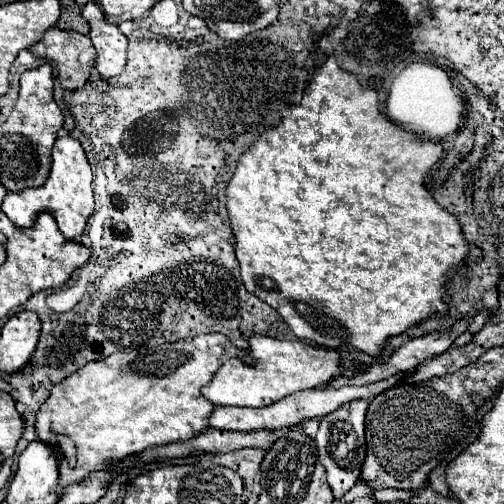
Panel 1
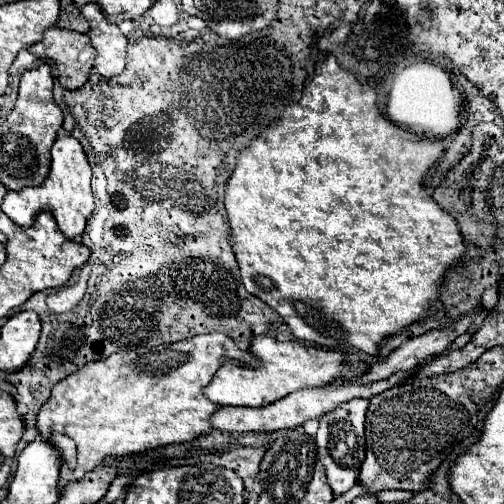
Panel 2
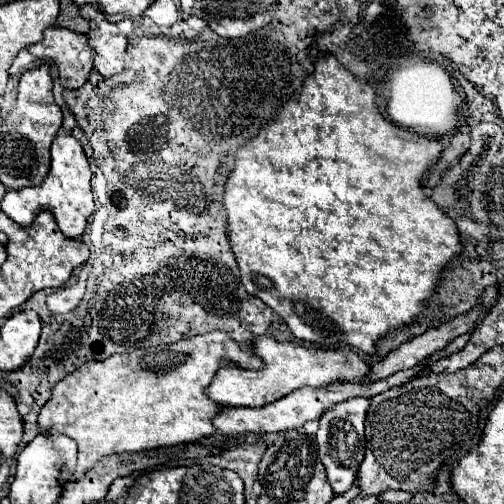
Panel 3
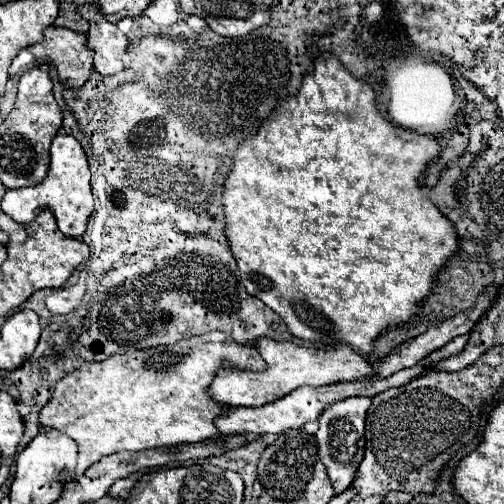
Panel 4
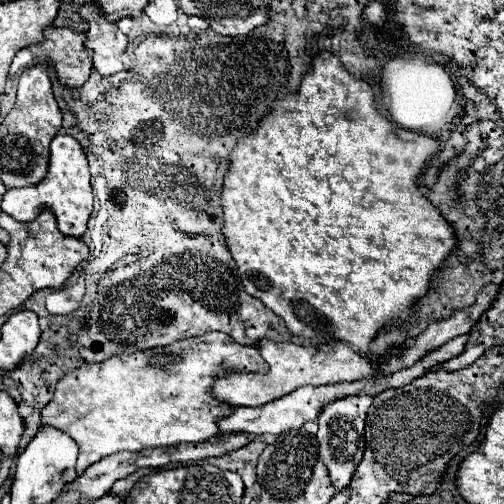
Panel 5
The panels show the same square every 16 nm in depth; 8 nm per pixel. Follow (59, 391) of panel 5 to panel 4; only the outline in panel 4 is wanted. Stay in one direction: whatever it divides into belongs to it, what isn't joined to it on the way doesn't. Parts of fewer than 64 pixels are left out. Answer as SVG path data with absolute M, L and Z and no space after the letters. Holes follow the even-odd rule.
M208 332L202 336L180 340L170 346L136 350L124 356L110 356L104 362L88 362L66 374L56 384L52 400L40 412L40 426L56 428L76 440L80 448L76 476L82 476L92 464L108 454L124 450L138 452L144 448L166 448L184 442L204 442L216 436L216 416L220 416L220 412L228 412L230 408L208 396L208 388L222 368L258 372L266 370L266 364L254 346L242 346L224 332Z

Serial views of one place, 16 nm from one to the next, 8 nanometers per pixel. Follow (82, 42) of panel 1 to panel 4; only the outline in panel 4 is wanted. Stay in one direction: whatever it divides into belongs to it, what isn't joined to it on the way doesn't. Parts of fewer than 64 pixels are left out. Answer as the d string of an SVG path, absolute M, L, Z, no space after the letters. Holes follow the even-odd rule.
M48 26L44 30L44 40L28 50L36 58L52 62L58 70L60 82L68 88L82 86L92 72L94 52L86 46L86 34Z

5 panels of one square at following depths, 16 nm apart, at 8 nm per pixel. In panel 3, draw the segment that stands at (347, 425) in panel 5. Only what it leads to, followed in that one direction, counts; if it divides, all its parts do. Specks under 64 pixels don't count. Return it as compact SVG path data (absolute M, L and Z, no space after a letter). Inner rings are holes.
M350 398L340 404L334 404L330 410L320 416L320 428L316 434L318 442L318 458L326 466L328 480L336 494L352 488L352 478L356 478L356 468L360 468L360 460L364 458L364 420L366 410L370 406L370 398Z

